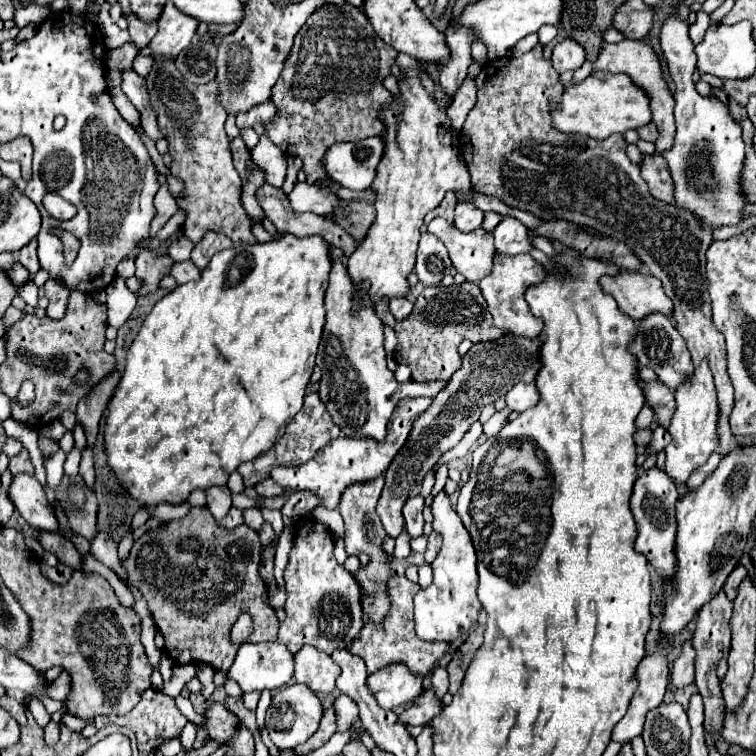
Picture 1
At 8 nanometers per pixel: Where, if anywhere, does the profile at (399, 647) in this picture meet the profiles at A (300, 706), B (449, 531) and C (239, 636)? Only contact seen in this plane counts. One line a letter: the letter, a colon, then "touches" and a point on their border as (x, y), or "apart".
A: apart
B: touches (414, 624)
C: apart

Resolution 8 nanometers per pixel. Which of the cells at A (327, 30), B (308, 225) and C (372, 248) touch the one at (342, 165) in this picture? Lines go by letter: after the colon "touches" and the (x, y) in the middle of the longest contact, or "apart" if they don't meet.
A: touches (345, 141)
B: apart
C: touches (379, 161)

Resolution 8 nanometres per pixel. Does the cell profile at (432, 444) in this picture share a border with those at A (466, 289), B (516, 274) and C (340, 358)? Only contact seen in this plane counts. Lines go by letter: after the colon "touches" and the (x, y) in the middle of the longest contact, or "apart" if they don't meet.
A: touches (489, 340)
B: touches (522, 336)
C: touches (440, 390)

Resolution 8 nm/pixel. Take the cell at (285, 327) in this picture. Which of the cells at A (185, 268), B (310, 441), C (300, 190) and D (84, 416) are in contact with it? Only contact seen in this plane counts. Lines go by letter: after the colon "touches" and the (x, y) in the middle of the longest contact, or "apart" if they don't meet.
A: touches (191, 280)
B: touches (300, 408)
C: apart
D: touches (112, 393)

